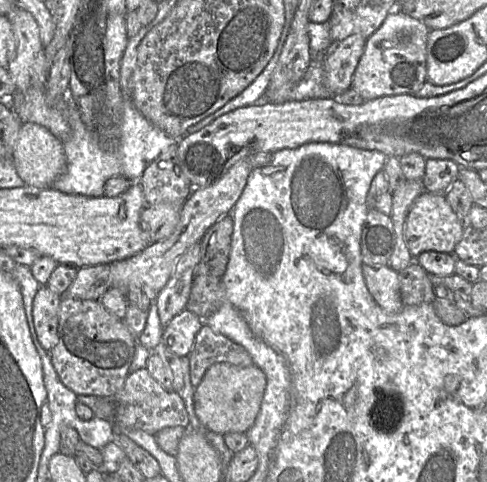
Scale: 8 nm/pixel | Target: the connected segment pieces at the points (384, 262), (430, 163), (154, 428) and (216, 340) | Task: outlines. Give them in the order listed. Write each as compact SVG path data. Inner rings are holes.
M370 209L360 237L363 264L387 266L395 247L395 231L391 217L377 209Z
M427 158L423 186L427 192L445 194L455 179L460 167L449 159Z
M146 368L130 373L124 387L113 400L118 427L142 430L152 435L167 427L189 428L189 418L182 398L174 390L166 390Z
M206 323L200 328L188 357L190 380L194 388L200 384L207 369L215 363L222 362L239 367L254 365L252 357L244 347L214 332Z

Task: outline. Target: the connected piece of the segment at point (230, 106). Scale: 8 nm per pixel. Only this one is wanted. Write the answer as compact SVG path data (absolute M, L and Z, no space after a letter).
M284 45L277 46L272 58L265 66L263 71L236 97L229 100L223 107L215 111L214 113L206 116L204 119L200 120L199 123L192 125L186 131L186 134L196 132L206 125L210 124L217 117L231 112L232 110L237 109L238 107L244 107L254 104L266 90L268 83L270 81L270 75L272 75L282 52Z

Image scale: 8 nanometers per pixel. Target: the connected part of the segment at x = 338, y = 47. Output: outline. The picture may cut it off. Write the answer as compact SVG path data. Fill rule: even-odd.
M353 34L343 40L333 41L323 58L325 85L333 95L351 87L353 74L364 53L366 40Z

